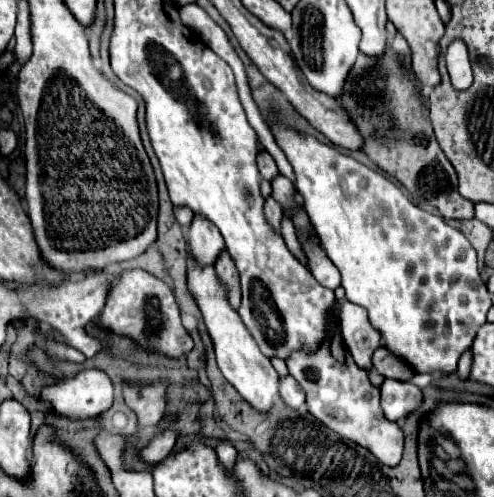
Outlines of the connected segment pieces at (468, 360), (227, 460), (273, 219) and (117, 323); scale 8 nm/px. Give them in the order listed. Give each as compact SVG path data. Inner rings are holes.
M468 349L467 351L465 351L465 353L463 353L458 362L457 374L461 380L465 380L468 378L472 362L472 351L471 349Z
M221 439L217 441L217 447L215 447L217 455L219 455L219 461L223 465L231 465L235 459L237 459L237 449L227 441L227 439Z
M267 199L267 203L265 203L265 215L267 215L269 223L271 223L275 229L279 229L279 227L281 227L281 215L283 215L283 207L281 207L277 201Z
M141 269L121 271L119 281L115 283L107 297L107 305L99 317L99 325L111 329L117 335L131 337L145 349L151 351L157 349L175 359L183 357L185 353L189 353L189 349L193 349L193 339L189 337L181 323L173 291L169 289L167 283Z

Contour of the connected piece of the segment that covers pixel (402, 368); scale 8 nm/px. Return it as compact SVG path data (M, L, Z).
M379 347L373 353L373 369L387 379L409 381L413 377L413 371L401 359L395 359L385 347Z

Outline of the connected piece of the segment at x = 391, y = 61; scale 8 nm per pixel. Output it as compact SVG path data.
M391 47L379 59L359 55L349 79L347 91L339 103L347 109L359 133L365 139L363 153L377 163L383 171L393 175L409 193L423 203L429 203L441 211L445 219L473 219L473 203L463 199L457 191L457 175L453 165L441 151L427 113L427 99L417 95L415 81L403 71L399 59Z

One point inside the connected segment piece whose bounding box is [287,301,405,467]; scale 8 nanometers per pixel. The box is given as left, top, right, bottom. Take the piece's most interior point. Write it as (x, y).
(339, 394)

